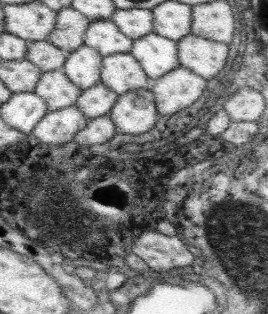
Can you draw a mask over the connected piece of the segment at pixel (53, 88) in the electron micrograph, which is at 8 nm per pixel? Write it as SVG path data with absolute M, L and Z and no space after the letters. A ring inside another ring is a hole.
M62 70L42 72L32 91L40 95L49 111L76 105L82 89L77 87Z

